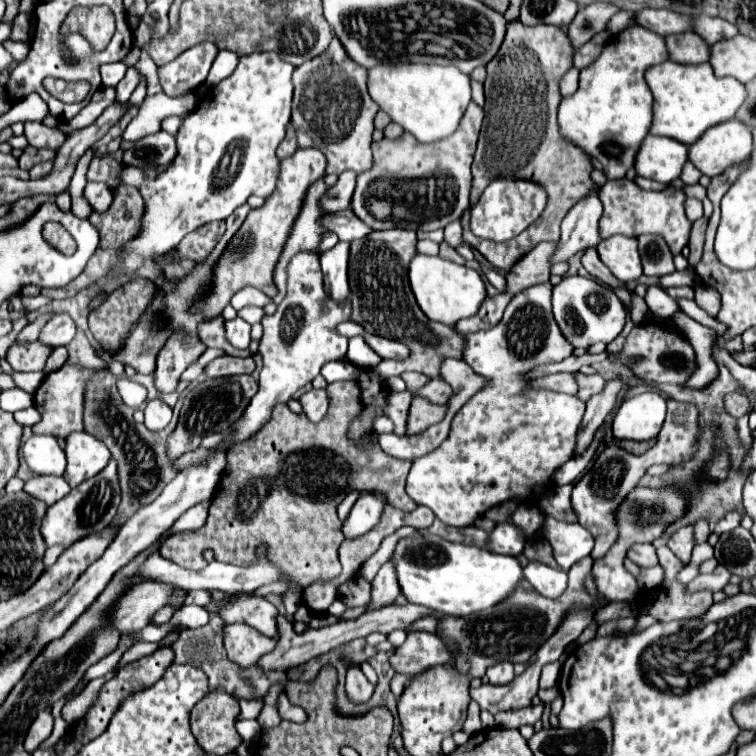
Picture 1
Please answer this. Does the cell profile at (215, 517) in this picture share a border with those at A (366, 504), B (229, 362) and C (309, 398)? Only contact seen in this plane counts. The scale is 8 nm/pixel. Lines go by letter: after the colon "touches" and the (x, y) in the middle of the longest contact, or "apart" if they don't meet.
A: touches (341, 530)
B: apart
C: touches (325, 412)

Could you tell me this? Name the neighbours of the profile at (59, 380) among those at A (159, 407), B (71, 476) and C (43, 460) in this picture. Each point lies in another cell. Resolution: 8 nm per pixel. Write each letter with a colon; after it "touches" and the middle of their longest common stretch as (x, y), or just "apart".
A: apart
B: touches (74, 431)
C: touches (45, 434)

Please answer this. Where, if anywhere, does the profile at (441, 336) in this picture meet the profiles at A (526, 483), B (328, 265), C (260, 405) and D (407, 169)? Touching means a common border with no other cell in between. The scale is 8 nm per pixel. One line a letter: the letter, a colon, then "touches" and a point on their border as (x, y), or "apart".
A: touches (464, 346)
B: touches (347, 270)
C: touches (350, 308)
D: touches (395, 228)

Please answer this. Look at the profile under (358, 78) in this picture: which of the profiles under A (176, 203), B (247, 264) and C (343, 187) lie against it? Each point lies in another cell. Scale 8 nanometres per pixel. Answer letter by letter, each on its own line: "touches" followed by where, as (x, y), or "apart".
A: touches (292, 93)
B: touches (321, 151)
C: touches (349, 169)

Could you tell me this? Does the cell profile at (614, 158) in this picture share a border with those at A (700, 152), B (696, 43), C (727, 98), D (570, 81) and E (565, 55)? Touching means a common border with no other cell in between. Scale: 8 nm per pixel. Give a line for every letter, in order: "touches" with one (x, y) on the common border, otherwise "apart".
A: apart
B: touches (666, 47)
C: touches (651, 90)
D: touches (577, 86)
E: touches (563, 136)

